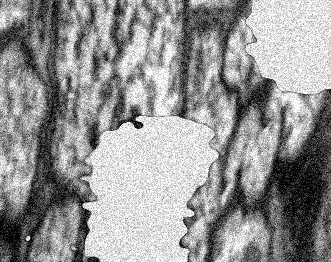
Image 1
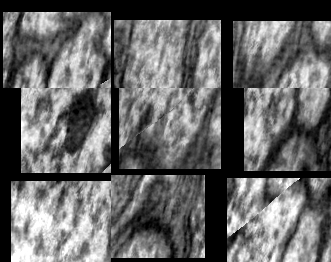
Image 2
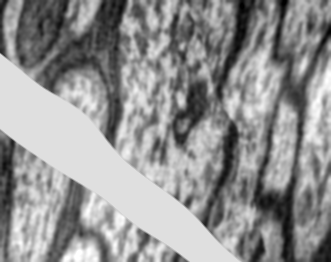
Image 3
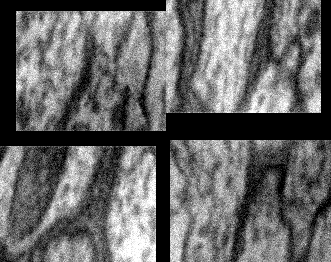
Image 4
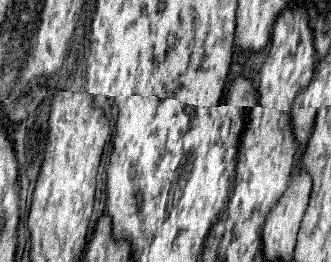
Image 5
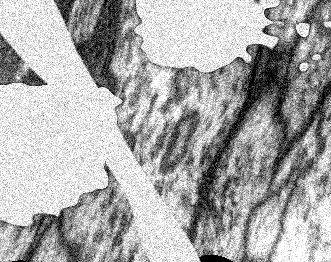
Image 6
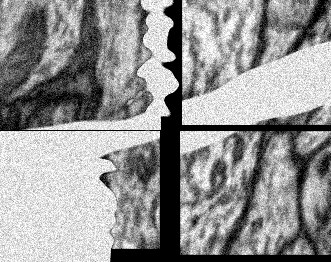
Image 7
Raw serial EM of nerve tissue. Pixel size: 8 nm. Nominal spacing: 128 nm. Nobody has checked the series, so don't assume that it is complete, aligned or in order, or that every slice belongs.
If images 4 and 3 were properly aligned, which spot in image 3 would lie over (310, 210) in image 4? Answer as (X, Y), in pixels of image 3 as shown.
(315, 46)

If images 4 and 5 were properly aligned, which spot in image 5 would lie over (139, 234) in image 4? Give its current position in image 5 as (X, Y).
(114, 82)

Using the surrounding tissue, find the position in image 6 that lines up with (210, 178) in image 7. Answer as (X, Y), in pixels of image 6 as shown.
(181, 137)

